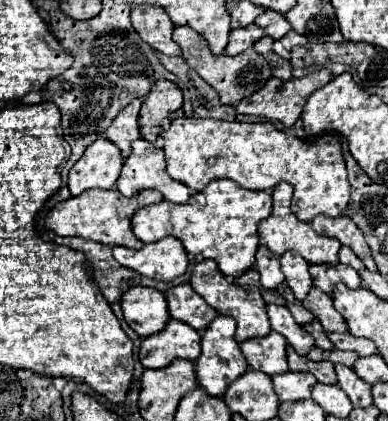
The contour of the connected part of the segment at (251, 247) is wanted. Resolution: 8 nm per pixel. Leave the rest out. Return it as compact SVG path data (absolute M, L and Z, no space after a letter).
M215 180L205 190L197 192L185 204L159 202L145 206L133 216L133 234L145 242L157 242L165 236L175 236L193 256L213 258L225 276L239 278L255 266L259 246L259 222L271 214L271 192L253 192L233 180Z

